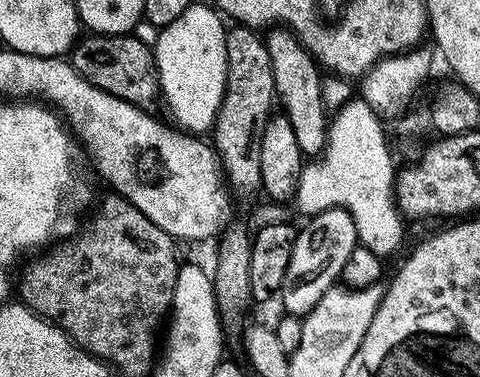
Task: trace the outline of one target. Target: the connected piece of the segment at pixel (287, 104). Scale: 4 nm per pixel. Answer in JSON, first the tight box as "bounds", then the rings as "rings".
{"bounds":[264,29,330,157],"rings":[[[272,29],[264,35],[266,53],[270,53],[270,65],[274,69],[276,97],[282,113],[294,129],[294,141],[305,157],[316,157],[323,152],[328,140],[330,117],[324,102],[324,79],[321,68],[312,55],[296,40],[294,32],[287,29]]]}

